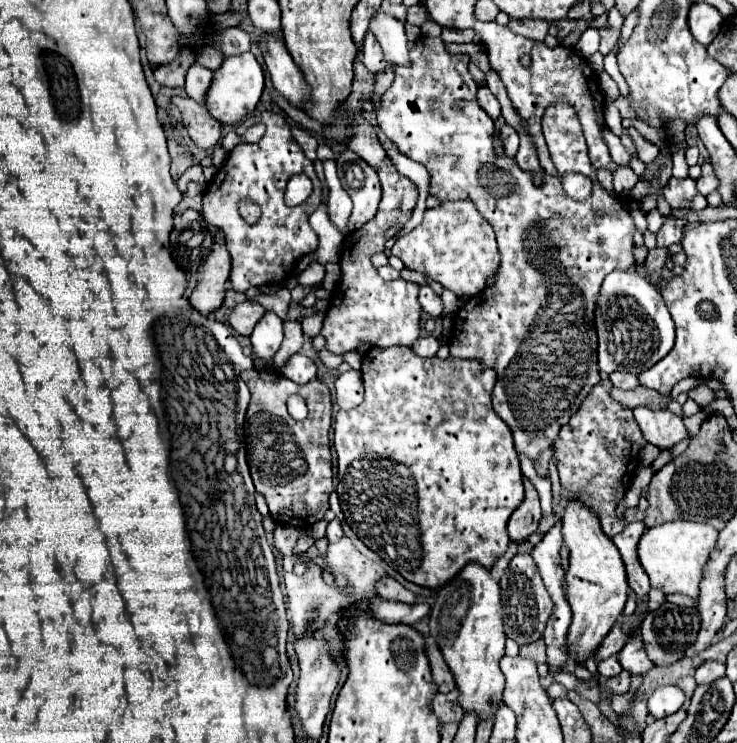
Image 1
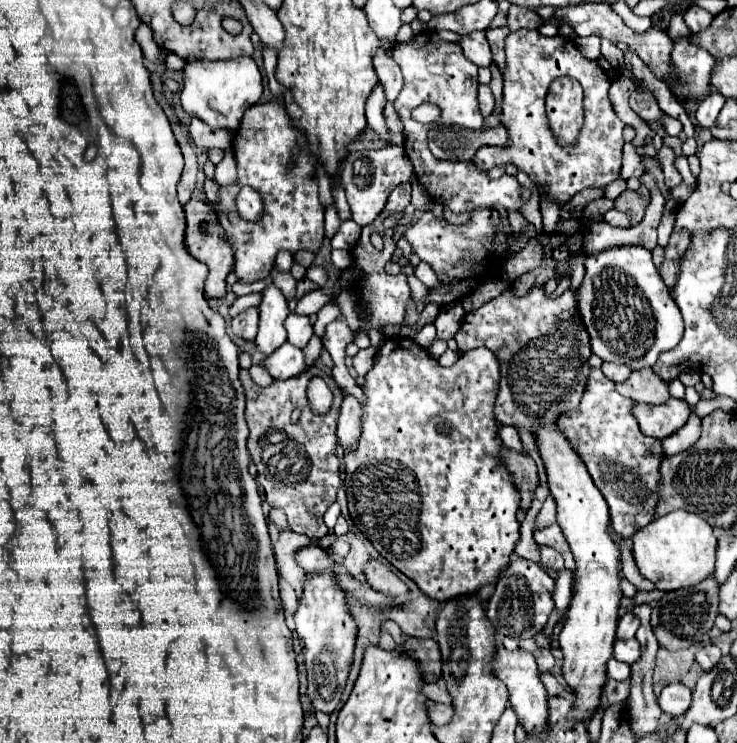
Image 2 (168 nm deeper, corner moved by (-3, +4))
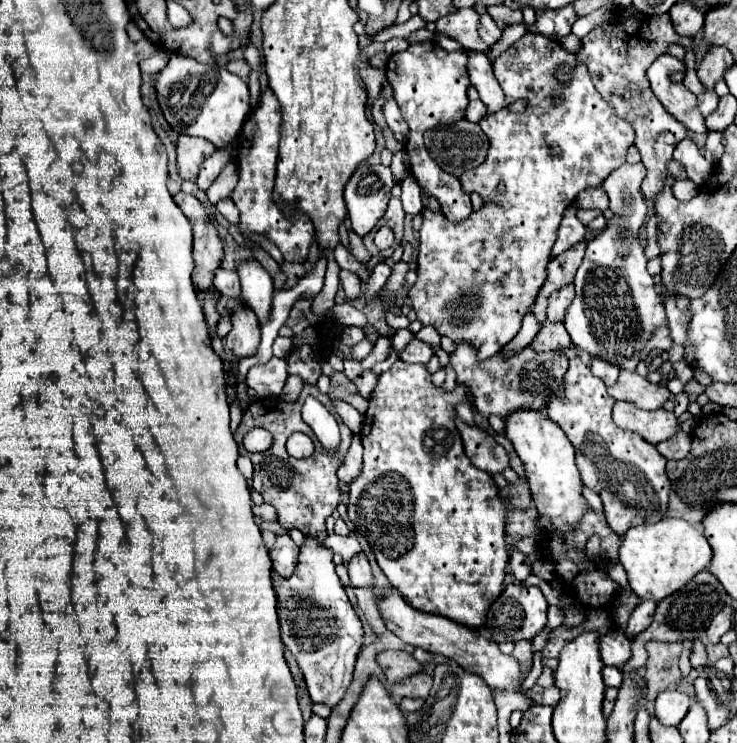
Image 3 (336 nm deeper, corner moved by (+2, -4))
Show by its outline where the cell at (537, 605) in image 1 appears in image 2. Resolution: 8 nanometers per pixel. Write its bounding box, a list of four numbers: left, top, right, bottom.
[486,559,554,639]

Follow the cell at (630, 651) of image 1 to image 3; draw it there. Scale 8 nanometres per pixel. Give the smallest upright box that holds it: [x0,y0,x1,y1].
[601,631,631,665]

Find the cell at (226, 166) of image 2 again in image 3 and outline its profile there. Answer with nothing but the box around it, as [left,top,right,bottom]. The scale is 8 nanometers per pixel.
[217,197,239,223]

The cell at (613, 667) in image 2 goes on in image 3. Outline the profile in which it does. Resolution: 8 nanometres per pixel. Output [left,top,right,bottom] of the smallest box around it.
[603,667,623,687]

